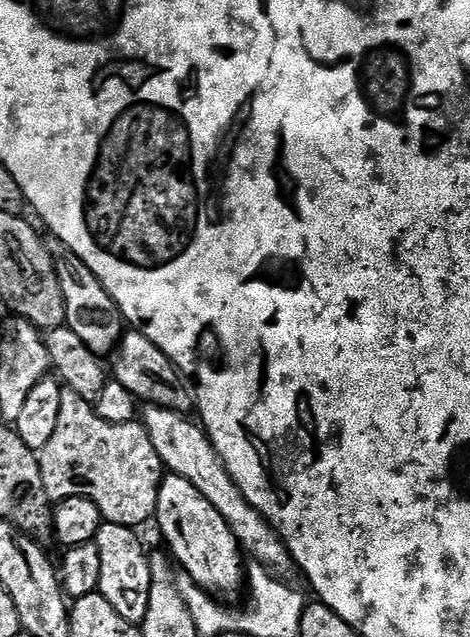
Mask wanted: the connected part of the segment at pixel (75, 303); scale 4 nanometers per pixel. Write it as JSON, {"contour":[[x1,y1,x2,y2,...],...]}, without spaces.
{"contour":[[50,237,47,245,63,288,65,325,71,328,71,332,75,332,75,336,79,336,79,340,83,340,83,344,87,344,87,348,91,348,91,352,99,356,112,355,123,333,121,309,115,304,115,300,111,300,95,272,91,272,91,268,87,268,87,264,83,264,83,260,79,260,79,256,75,256,75,252,67,248,67,244]]}

